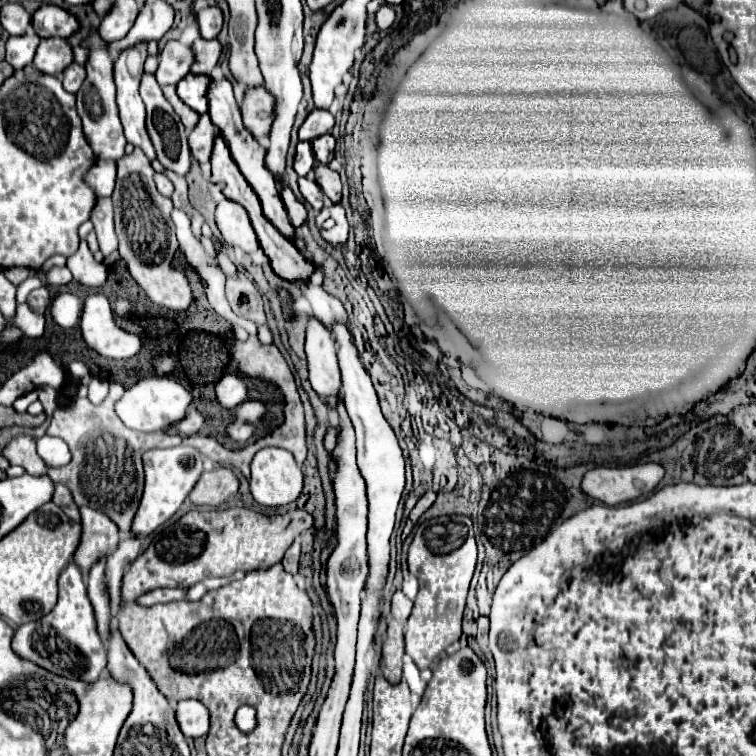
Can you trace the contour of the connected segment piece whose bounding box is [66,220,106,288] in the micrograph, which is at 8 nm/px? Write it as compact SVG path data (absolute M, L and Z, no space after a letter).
M90 220L80 226L80 248L68 258L66 266L70 268L74 280L96 288L106 282L106 266L102 262L94 260L88 244L86 244L86 236L90 230L92 230Z

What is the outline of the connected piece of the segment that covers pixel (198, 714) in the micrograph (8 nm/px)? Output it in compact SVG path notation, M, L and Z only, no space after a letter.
M182 700L176 706L176 720L186 738L200 738L208 734L210 726L210 712L206 712L206 706L200 700Z

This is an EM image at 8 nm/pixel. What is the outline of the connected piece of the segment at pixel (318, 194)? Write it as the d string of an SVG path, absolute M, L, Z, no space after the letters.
M298 178L298 184L300 184L300 192L302 192L304 200L314 210L322 210L322 206L324 206L324 194L322 194L320 186L312 178Z

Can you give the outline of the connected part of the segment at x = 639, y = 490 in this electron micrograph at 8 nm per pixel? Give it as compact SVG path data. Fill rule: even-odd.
M636 464L630 468L594 468L582 478L584 494L616 506L628 500L636 500L642 494L650 494L664 478L660 464Z

